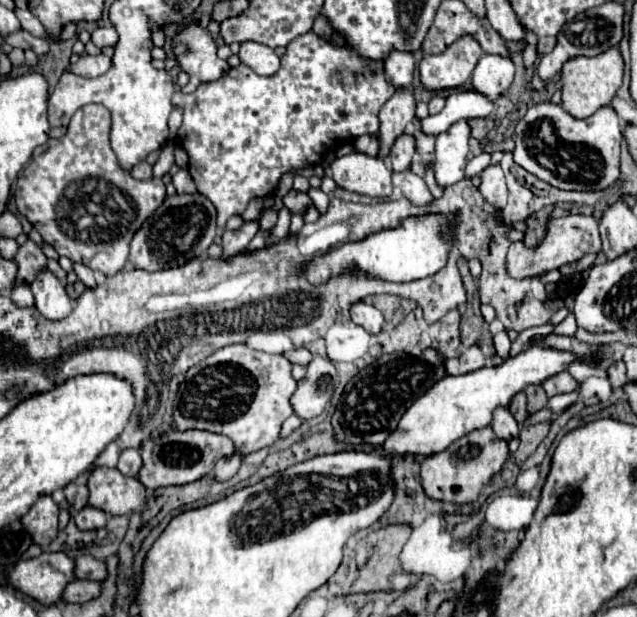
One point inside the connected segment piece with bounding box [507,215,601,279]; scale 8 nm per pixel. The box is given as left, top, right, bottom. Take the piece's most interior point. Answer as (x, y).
(568, 238)

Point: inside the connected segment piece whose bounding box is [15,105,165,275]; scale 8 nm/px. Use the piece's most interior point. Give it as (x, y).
(95, 229)

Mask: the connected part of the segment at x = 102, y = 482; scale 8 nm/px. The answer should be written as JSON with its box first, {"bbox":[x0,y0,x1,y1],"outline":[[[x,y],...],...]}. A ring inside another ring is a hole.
{"bbox":[87,467,145,515],"outline":[[[93,467],[87,487],[89,503],[111,515],[129,515],[145,503],[145,487],[111,467]]]}

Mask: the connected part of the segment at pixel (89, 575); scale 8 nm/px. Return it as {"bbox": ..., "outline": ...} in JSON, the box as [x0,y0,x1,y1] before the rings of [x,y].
{"bbox":[75,555,107,581],"outline":[[[81,555],[75,559],[75,575],[79,579],[93,579],[93,581],[103,581],[107,579],[107,565],[105,561],[99,561],[91,555]]]}

